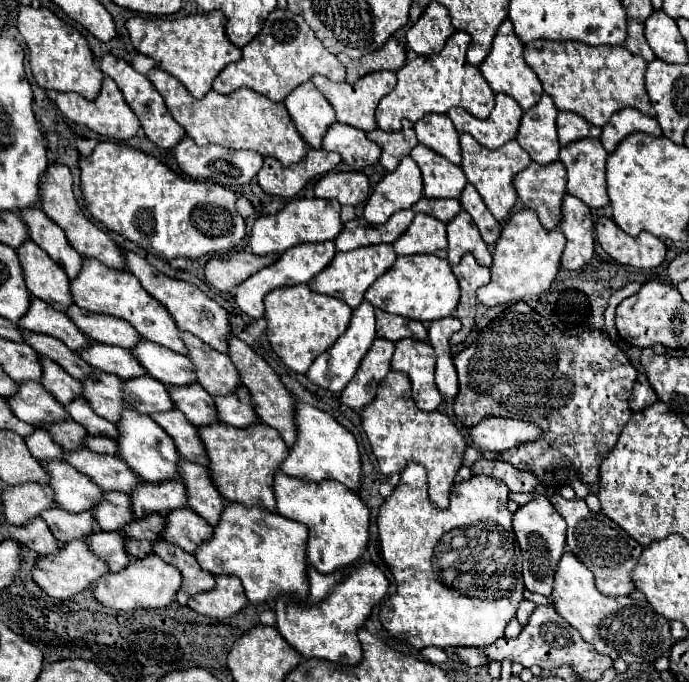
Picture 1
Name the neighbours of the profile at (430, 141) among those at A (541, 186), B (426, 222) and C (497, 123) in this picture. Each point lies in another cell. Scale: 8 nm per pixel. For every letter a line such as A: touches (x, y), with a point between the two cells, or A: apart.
A: apart
B: apart
C: touches (452, 123)

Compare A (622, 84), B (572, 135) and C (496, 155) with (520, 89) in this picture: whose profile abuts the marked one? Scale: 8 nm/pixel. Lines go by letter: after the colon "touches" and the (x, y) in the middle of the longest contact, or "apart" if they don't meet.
A: touches (532, 69)
B: apart
C: apart

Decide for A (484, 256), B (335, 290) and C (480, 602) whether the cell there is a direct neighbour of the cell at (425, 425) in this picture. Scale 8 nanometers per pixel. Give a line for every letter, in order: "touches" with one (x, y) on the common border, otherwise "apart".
A: apart
B: apart
C: touches (427, 485)

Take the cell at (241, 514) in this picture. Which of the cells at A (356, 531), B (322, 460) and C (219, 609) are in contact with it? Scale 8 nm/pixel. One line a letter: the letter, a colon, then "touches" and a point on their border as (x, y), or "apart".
A: touches (302, 524)
B: apart
C: touches (240, 582)

